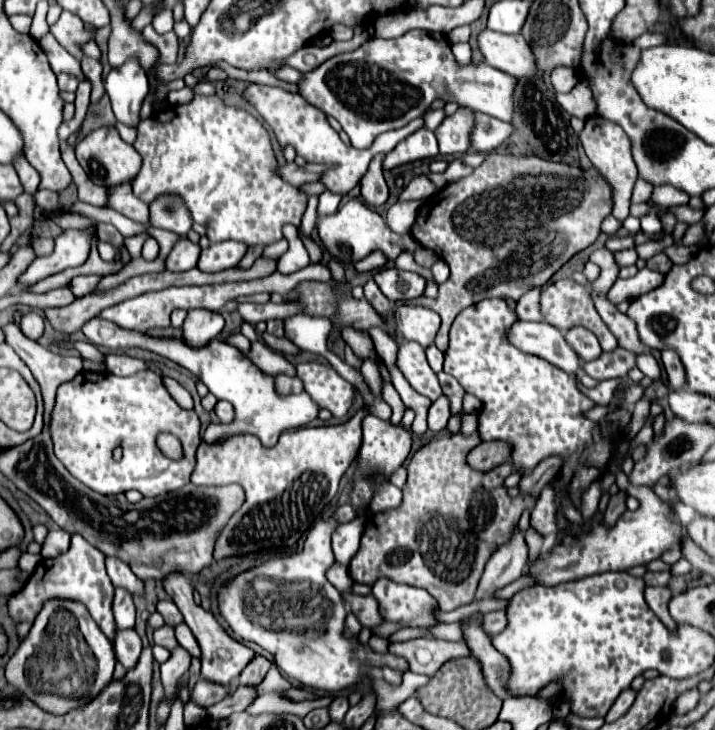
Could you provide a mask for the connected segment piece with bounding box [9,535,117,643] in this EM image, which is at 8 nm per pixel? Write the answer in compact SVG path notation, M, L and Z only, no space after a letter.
M73 535L71 537L71 547L67 553L57 555L53 559L43 559L33 575L27 579L25 587L11 595L9 599L9 615L15 623L23 623L23 621L35 621L37 613L41 611L43 603L47 599L71 599L71 601L79 601L87 607L89 615L95 619L95 623L99 625L99 629L107 635L107 639L113 643L117 627L115 627L115 619L113 619L113 611L111 611L111 601L113 601L113 585L109 581L109 575L105 571L105 555L101 555L101 551L93 545L89 545L89 541L85 541L83 537Z

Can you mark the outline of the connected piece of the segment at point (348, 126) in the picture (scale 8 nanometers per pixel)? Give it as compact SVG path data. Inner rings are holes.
M413 29L397 39L373 37L351 53L339 53L317 69L303 73L297 87L301 97L341 123L353 147L365 149L377 135L423 117L435 99L443 99L445 103L455 101L459 107L511 121L513 83L511 75L487 63L477 65L471 59L471 63L459 65L445 35ZM415 101L417 111L411 111L415 109Z

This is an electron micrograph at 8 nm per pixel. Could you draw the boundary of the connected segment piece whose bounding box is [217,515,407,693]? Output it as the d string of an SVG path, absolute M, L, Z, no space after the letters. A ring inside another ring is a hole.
M335 515L319 519L313 531L309 531L303 551L289 557L273 557L245 573L229 577L217 593L219 613L237 637L269 651L287 677L297 679L305 687L333 693L363 681L371 667L389 665L407 671L405 659L373 653L369 647L359 645L355 637L343 637L347 611L339 591L325 577L325 571L335 561L331 535L339 525Z

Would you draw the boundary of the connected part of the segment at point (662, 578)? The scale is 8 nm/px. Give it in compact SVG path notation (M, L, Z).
M667 571L647 572L644 575L644 581L647 586L666 586L669 582L671 574Z

